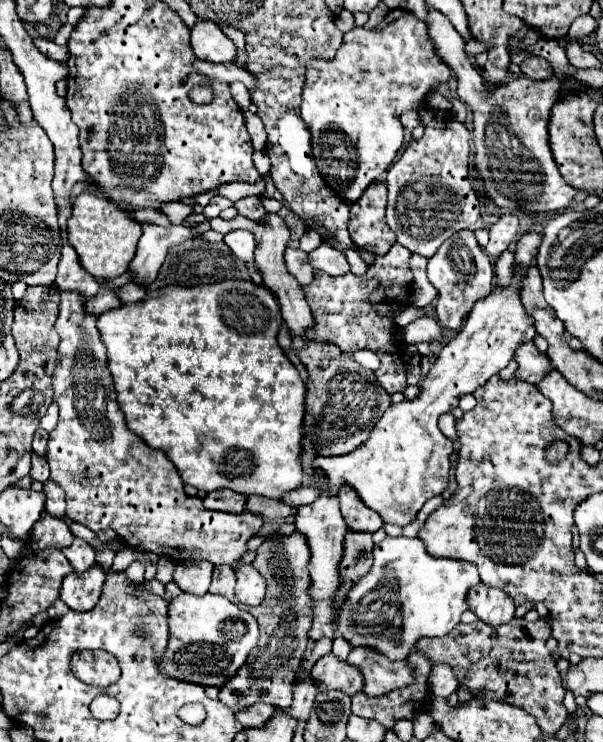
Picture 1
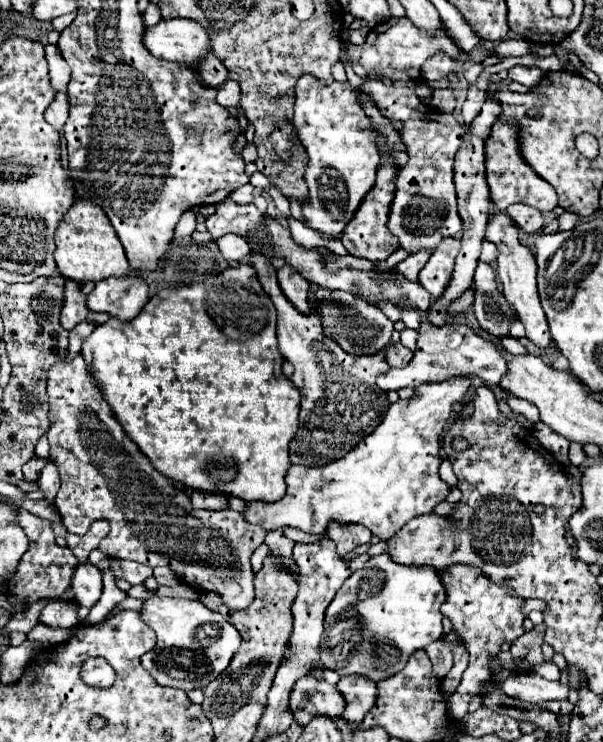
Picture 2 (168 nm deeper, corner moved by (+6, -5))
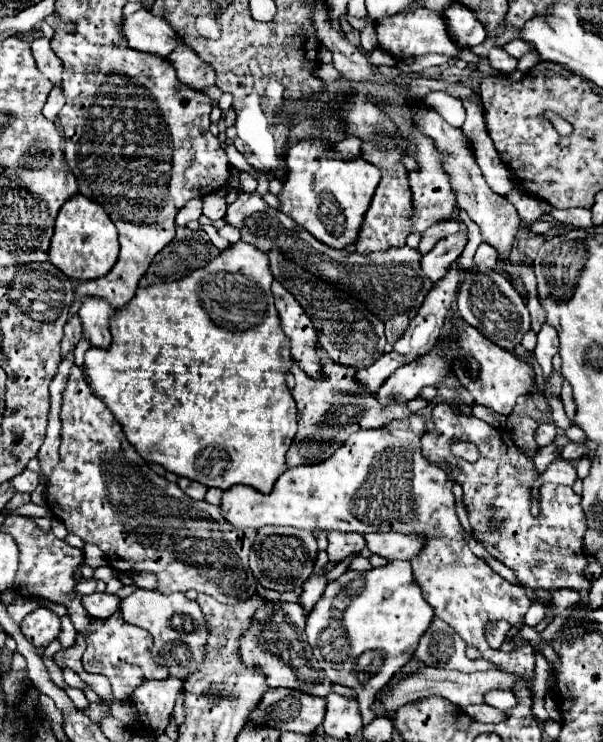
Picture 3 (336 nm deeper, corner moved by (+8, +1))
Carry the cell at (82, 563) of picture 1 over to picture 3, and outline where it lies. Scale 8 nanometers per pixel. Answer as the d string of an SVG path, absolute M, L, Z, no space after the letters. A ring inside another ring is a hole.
M94 592L94 594L88 594L88 596L82 596L82 604L92 618L108 618L118 610L120 598L116 594Z

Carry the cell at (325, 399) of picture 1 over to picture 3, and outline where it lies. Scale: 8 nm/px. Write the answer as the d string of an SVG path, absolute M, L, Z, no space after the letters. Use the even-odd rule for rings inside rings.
M318 346L320 358L322 358L322 376L312 378L308 376L296 362L292 362L292 374L296 376L296 386L292 390L292 396L298 404L298 432L296 442L312 440L316 444L324 444L322 448L290 448L286 454L288 466L298 464L318 464L324 462L334 454L334 450L354 432L364 428L376 428L384 426L392 420L408 418L410 410L406 404L392 402L388 406L382 406L378 402L378 396L368 392L364 384L360 384L354 376L354 370L342 364L336 364L328 354Z

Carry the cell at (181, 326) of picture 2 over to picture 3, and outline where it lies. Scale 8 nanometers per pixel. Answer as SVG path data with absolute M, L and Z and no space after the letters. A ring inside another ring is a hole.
M236 242L236 246L230 246L226 252L218 254L210 264L204 268L194 270L192 274L184 276L176 282L164 282L164 284L152 284L148 288L138 288L136 296L128 306L112 318L112 344L110 348L96 348L90 346L86 350L84 358L84 372L88 376L88 382L94 390L94 394L104 400L104 404L112 410L118 424L124 428L124 434L128 442L136 448L136 452L144 460L152 460L160 466L164 466L168 472L174 472L178 476L196 480L204 486L216 486L222 490L228 490L236 484L246 484L262 494L268 494L274 488L276 478L288 468L286 466L286 452L290 448L290 442L296 434L296 402L286 386L284 374L290 370L292 356L290 356L290 342L288 336L282 332L280 316L274 306L274 298L270 292L274 276L270 272L270 260L264 252L260 252L256 246L248 242Z

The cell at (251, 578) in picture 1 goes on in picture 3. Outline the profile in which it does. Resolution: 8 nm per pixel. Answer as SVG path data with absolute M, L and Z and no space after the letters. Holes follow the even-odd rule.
M76 364L72 366L62 392L60 422L60 464L48 478L46 502L50 512L64 522L68 532L98 546L106 554L110 566L120 572L154 572L158 576L156 590L162 594L194 588L196 592L206 592L218 602L228 604L232 598L244 600L256 592L252 570L248 566L248 554L256 540L256 530L232 526L224 520L220 506L208 502L194 504L194 500L188 498L178 484L158 476L126 440L120 424L114 420L104 402L94 396L84 370Z

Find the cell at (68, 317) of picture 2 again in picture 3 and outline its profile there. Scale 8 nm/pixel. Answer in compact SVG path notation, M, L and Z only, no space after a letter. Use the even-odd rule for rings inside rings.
M72 316L68 320L68 324L64 326L64 338L62 338L62 354L68 354L68 350L72 350L76 346L76 342L82 336L82 320L80 316Z

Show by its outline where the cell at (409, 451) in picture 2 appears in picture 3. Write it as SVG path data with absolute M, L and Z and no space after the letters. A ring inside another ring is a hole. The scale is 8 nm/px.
M422 414L394 420L384 428L360 430L328 460L288 468L276 480L270 494L262 494L252 486L232 486L222 496L222 514L236 528L290 526L308 532L424 534L428 538L426 548L410 564L426 602L436 610L436 618L448 622L466 646L476 648L484 660L494 662L504 672L516 672L522 678L528 678L534 670L533 645L527 643L510 652L492 650L486 642L486 626L498 620L520 626L532 600L522 586L504 580L482 558L476 558L470 552L456 518L450 476L438 464L432 464L422 456L420 438L424 432L426 418Z

